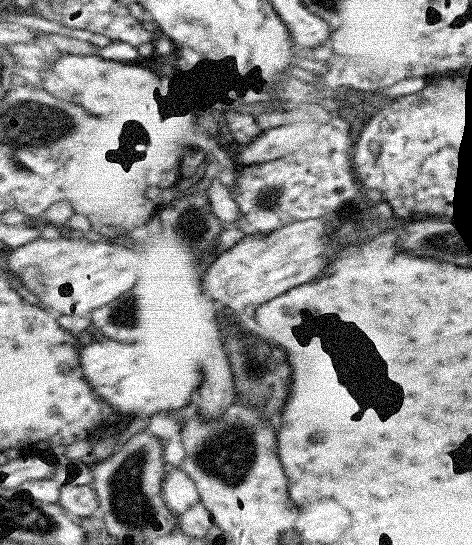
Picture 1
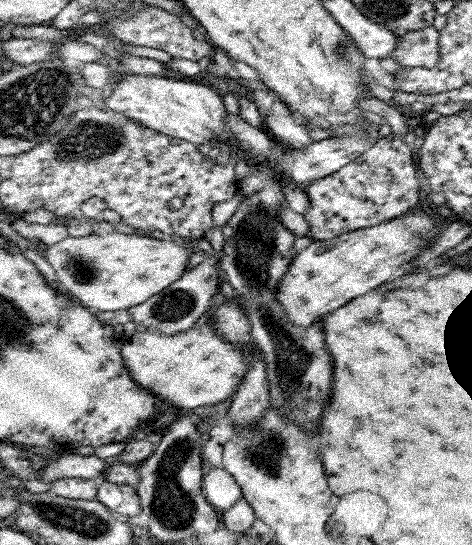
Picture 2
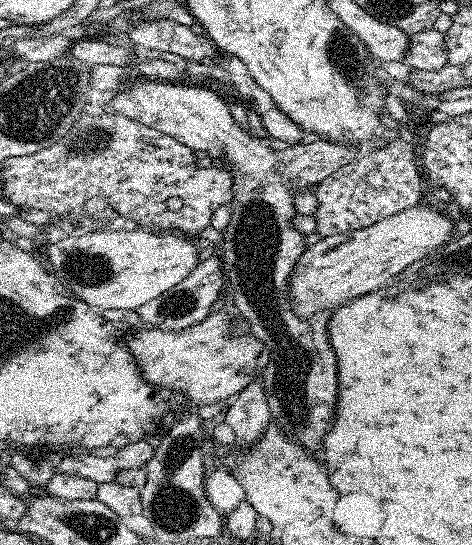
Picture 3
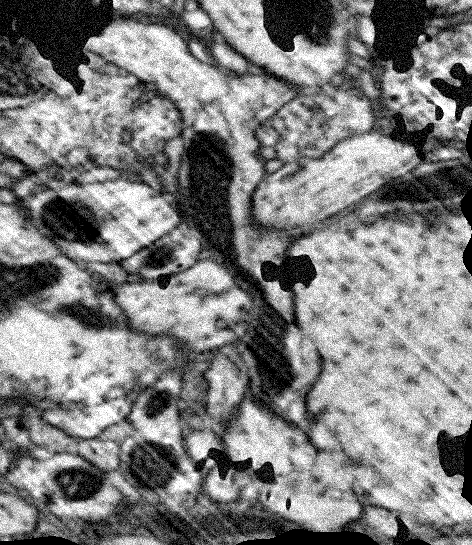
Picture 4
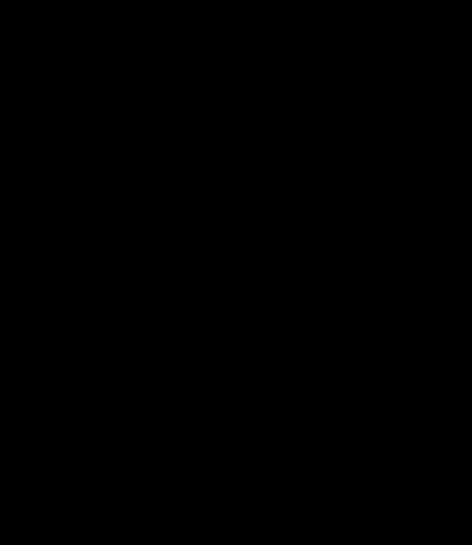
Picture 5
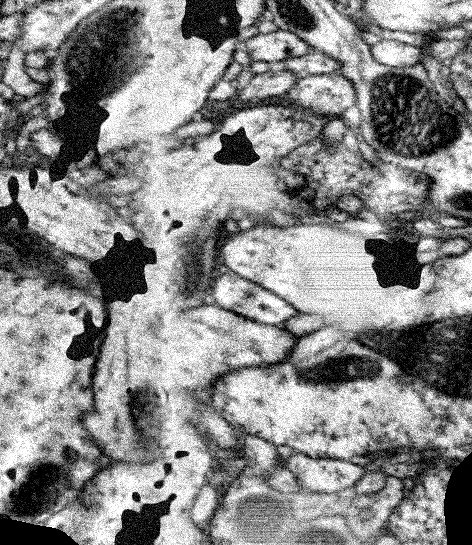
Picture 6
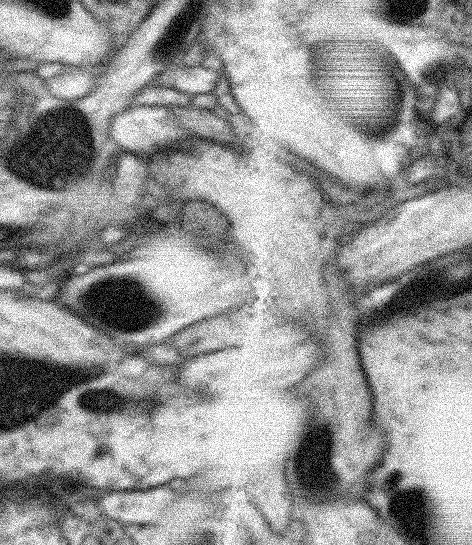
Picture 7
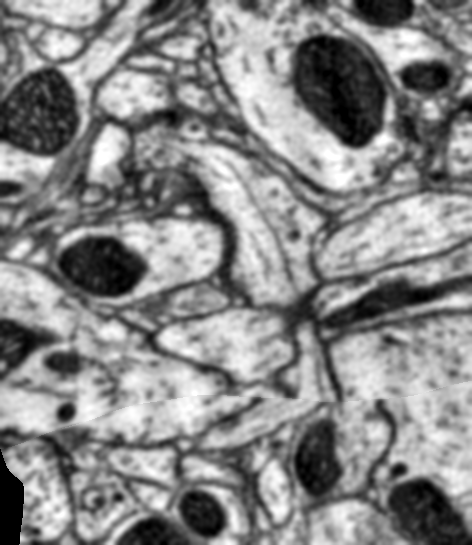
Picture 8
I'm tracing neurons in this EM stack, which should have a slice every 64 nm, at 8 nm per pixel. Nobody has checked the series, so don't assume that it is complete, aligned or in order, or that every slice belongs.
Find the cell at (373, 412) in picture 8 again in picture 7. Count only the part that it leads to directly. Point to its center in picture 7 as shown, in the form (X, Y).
(291, 230)

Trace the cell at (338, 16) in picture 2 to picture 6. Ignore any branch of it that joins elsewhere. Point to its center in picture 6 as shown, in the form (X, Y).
(46, 27)

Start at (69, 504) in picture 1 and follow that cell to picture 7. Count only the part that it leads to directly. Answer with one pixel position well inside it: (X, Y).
(152, 540)

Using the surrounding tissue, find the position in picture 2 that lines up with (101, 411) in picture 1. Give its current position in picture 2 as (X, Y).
(137, 408)

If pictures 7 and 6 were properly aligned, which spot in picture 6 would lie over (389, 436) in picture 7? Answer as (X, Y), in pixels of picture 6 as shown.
(72, 409)

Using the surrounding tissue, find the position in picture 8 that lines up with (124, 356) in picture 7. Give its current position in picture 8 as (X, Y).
(94, 320)

